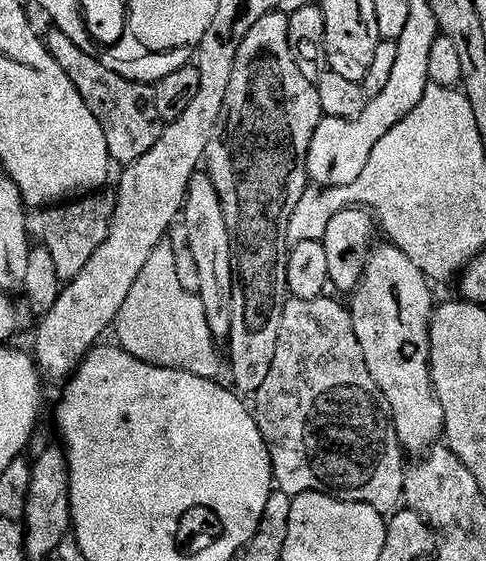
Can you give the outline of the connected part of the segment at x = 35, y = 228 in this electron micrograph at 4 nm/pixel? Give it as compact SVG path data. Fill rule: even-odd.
M97 191L85 195L71 203L61 203L43 211L36 211L28 219L28 236L39 243L43 249L50 251L54 267L58 269L61 282L73 281L86 267L88 260L102 247L112 225L112 216L116 210L116 194L112 191Z

